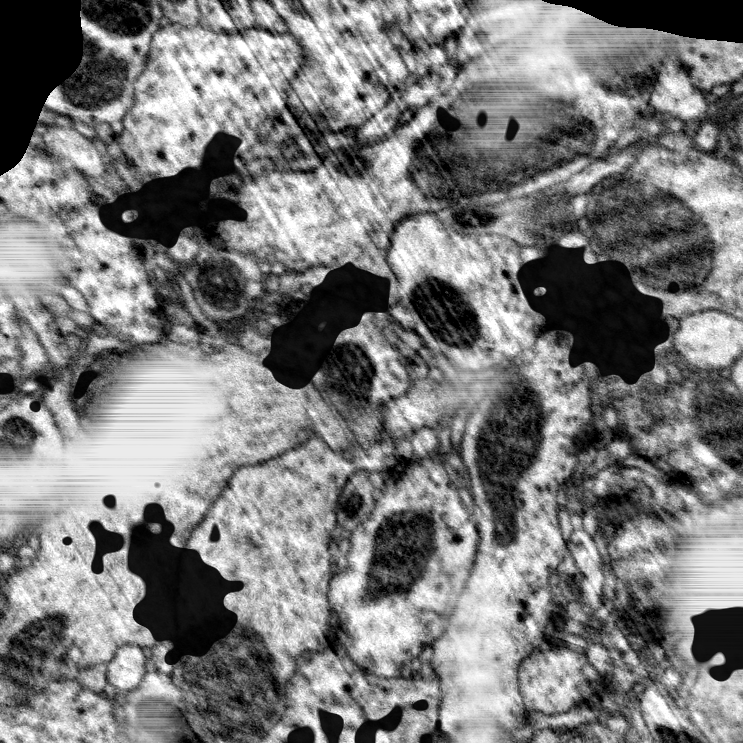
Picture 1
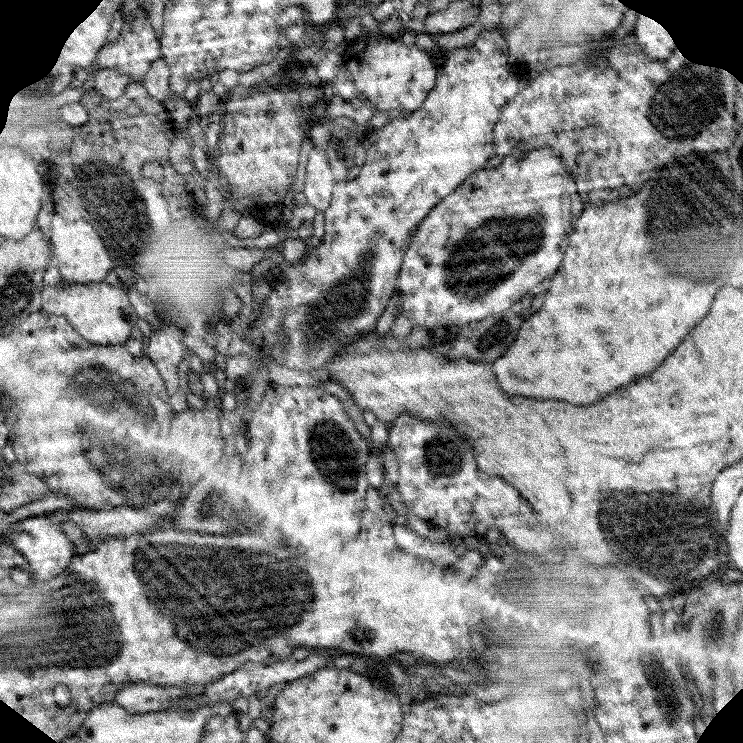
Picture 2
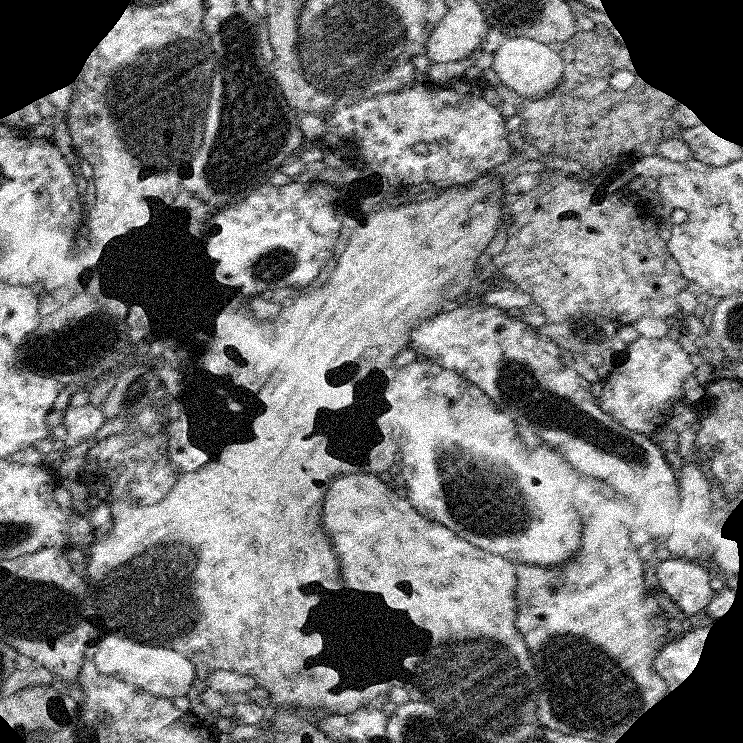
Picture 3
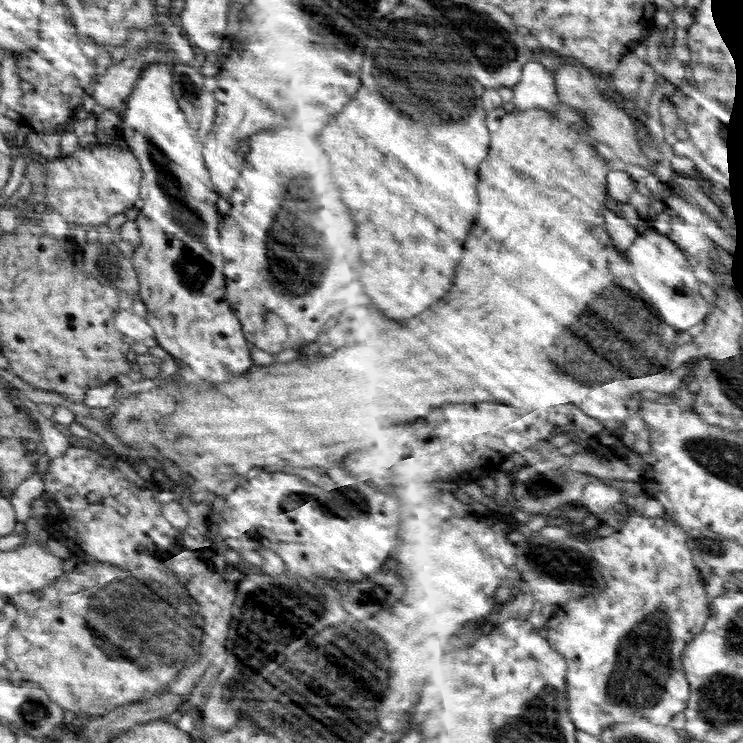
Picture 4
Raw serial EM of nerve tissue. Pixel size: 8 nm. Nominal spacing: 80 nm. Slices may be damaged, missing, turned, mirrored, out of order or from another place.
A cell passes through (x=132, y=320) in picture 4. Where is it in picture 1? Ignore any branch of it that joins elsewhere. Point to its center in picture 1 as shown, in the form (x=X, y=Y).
(x=584, y=550)

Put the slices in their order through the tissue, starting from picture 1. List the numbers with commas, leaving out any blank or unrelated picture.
1, 2, 4, 3

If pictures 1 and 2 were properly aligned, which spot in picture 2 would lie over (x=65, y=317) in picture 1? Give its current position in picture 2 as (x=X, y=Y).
(x=673, y=624)

